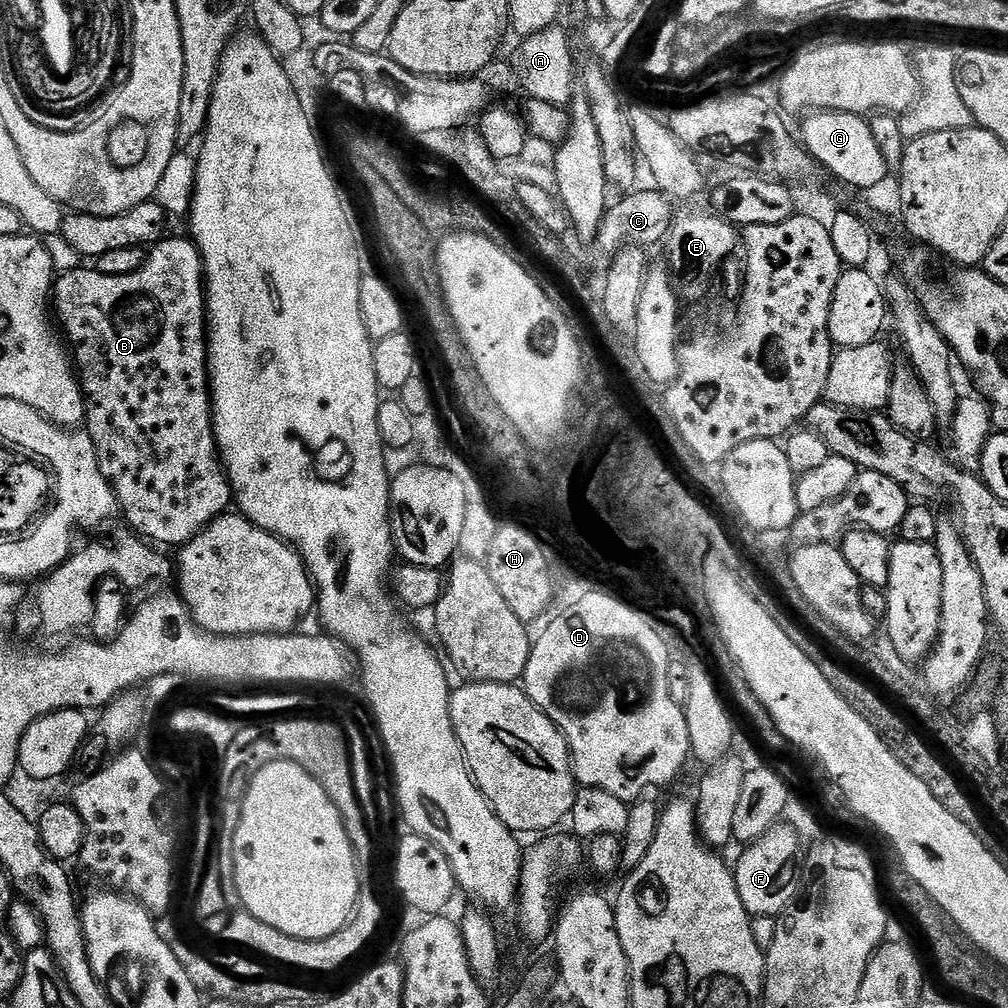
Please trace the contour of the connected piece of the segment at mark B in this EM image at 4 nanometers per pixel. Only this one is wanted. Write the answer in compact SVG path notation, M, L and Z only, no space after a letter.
M180 234L171 238L165 238L158 244L151 245L150 251L144 257L144 265L138 270L134 270L134 274L122 274L121 276L107 276L101 272L93 270L91 267L81 266L74 269L72 272L61 272L55 277L54 280L54 316L58 321L59 327L64 327L63 335L68 335L67 343L74 349L74 368L78 373L78 379L80 381L80 388L84 391L84 418L86 421L86 431L88 437L94 442L94 450L96 451L96 457L98 458L98 466L102 470L102 474L106 478L106 482L114 490L116 495L116 502L119 511L124 512L127 527L131 528L137 536L149 541L160 544L176 544L175 546L183 546L189 544L196 535L202 531L207 524L217 520L219 516L225 515L233 507L234 497L232 495L232 487L228 481L228 473L224 471L224 465L220 462L220 453L216 450L216 435L212 429L212 394L210 391L210 385L208 383L208 309L204 303L204 260L200 257L200 252L196 249L196 243L191 238L180 237Z

